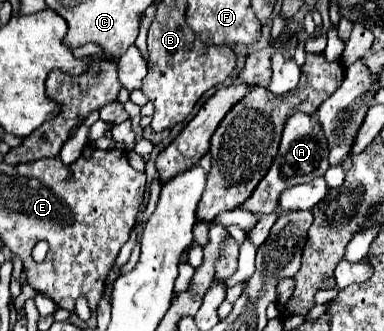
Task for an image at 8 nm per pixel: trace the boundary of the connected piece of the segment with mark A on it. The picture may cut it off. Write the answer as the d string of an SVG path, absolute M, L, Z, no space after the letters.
M295 113L287 119L287 123L283 127L279 153L273 159L271 169L259 181L253 195L247 199L247 203L243 207L247 211L255 211L255 213L261 213L261 215L263 213L273 213L275 211L275 199L279 199L283 189L299 185L299 183L309 183L315 177L323 175L327 169L329 169L329 147L327 147L327 139L325 139L325 133L323 133L319 121L313 119L311 115Z

